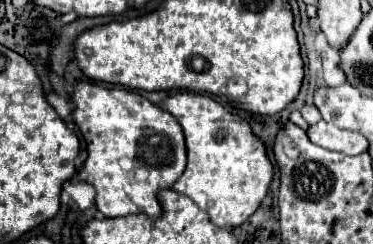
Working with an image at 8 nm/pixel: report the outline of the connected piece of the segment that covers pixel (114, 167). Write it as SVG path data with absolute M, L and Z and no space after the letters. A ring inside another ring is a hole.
M78 83L76 91L72 93L74 111L72 117L78 123L88 149L88 159L84 163L84 169L78 171L74 181L86 181L96 187L96 207L106 217L124 217L124 215L136 215L144 213L152 219L160 219L162 205L158 201L158 193L162 189L170 189L176 179L182 177L186 169L186 141L180 123L174 115L164 111L162 107L154 105L146 97L142 97L136 91L128 89L106 89L92 83Z

